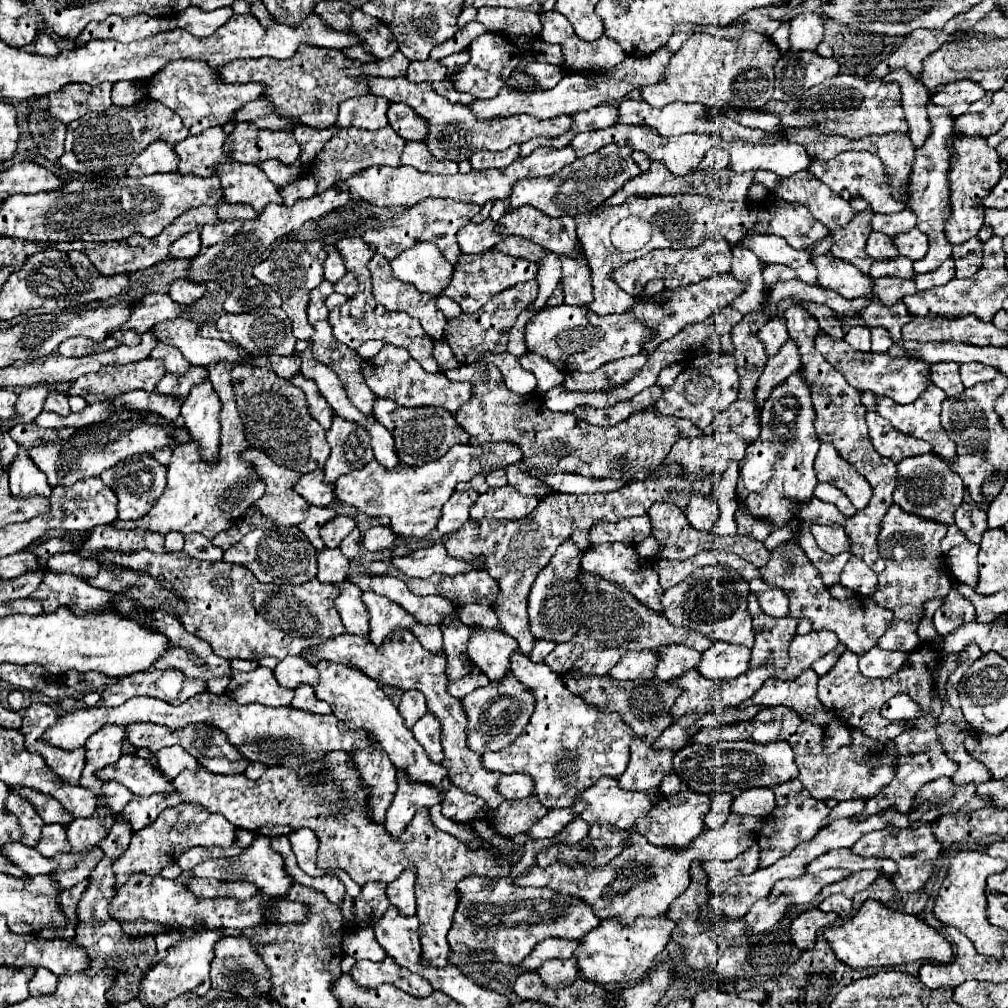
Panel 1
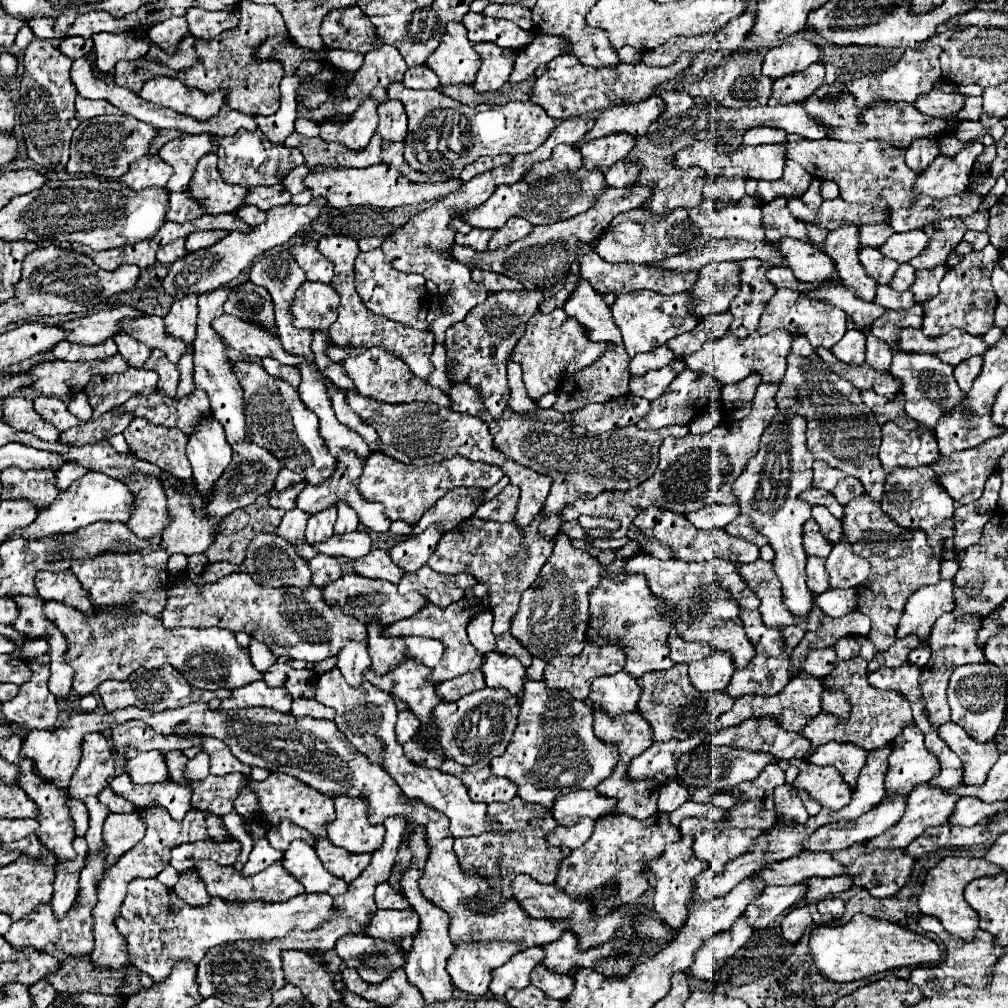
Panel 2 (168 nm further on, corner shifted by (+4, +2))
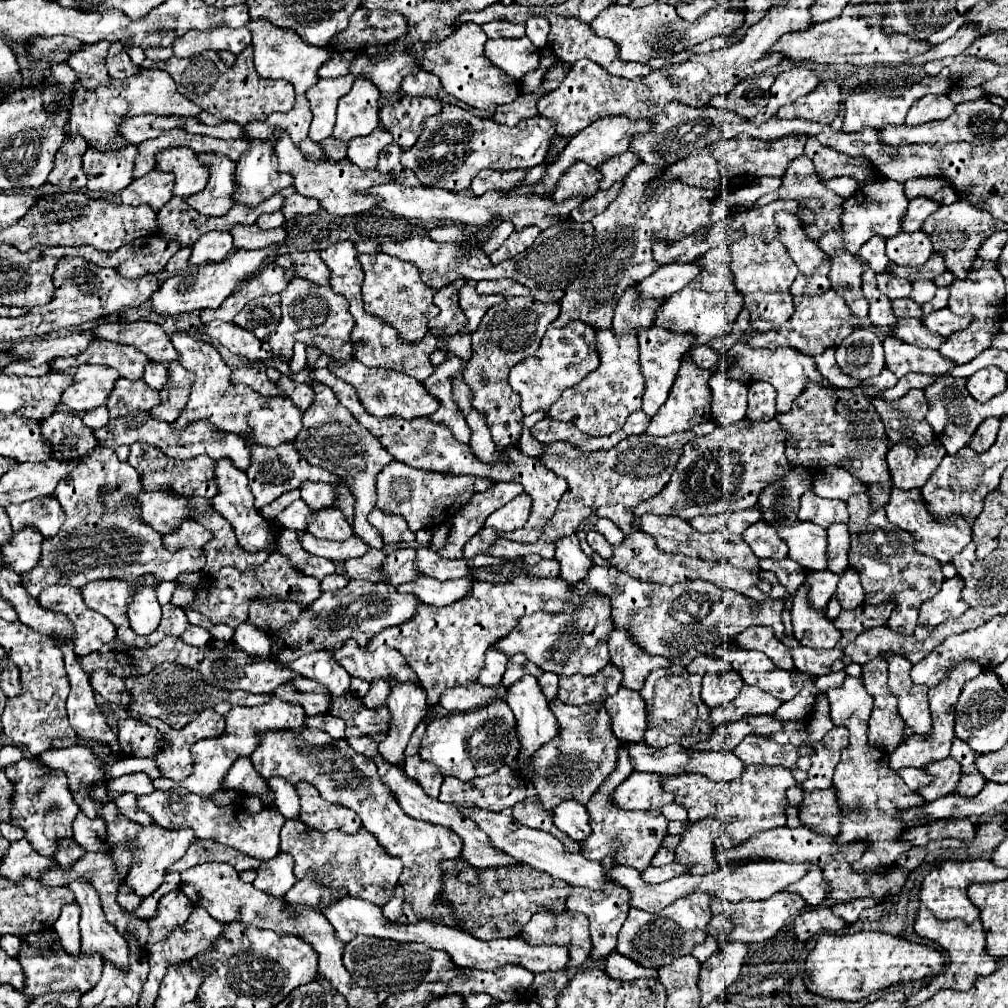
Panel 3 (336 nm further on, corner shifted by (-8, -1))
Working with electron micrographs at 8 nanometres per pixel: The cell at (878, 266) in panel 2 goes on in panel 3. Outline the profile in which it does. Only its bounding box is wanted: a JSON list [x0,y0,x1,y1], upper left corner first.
[877,273,911,301]

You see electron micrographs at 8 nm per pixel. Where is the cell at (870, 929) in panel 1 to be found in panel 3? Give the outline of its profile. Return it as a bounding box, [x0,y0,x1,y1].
[805,931,945,1001]

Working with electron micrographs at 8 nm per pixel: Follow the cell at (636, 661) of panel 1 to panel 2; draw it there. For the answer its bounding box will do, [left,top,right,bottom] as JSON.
[589,670,641,714]

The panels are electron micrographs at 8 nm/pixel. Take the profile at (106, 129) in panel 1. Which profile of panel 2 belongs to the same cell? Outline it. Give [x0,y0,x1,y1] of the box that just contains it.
[67,114,159,178]

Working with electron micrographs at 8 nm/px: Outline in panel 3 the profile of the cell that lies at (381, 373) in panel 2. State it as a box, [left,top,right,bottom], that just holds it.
[327,359,439,421]

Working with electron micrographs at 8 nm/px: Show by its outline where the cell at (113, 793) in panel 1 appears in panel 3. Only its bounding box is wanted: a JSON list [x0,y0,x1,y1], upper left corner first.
[115,795,153,825]

